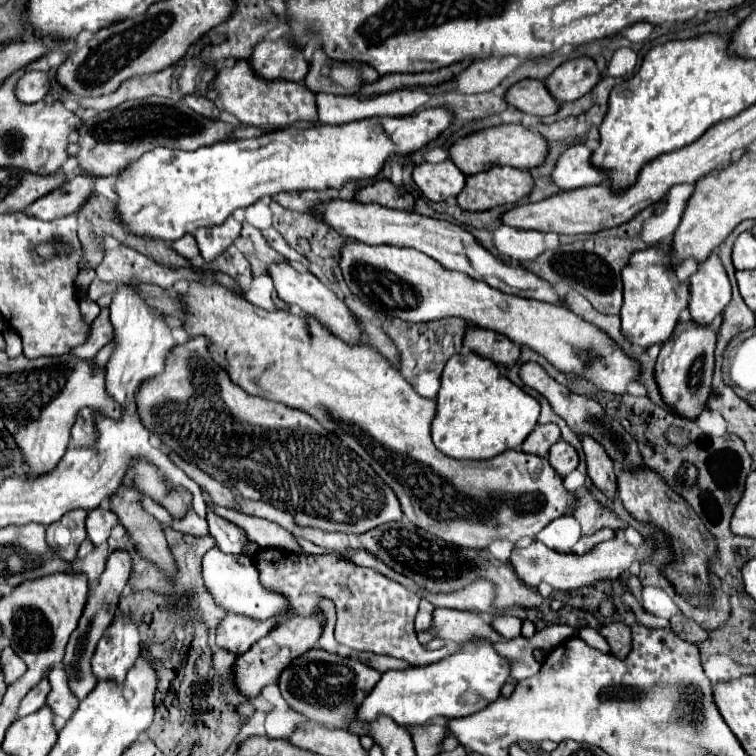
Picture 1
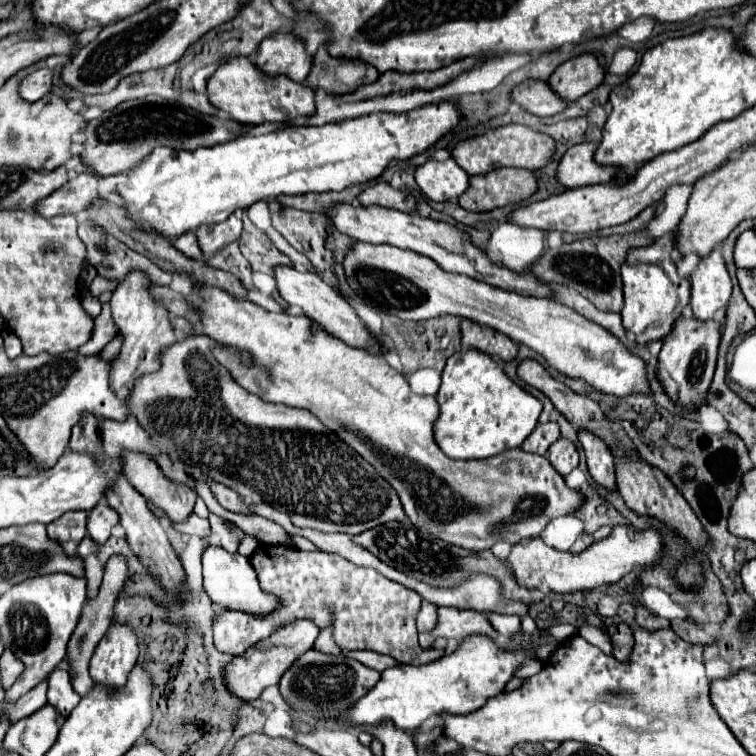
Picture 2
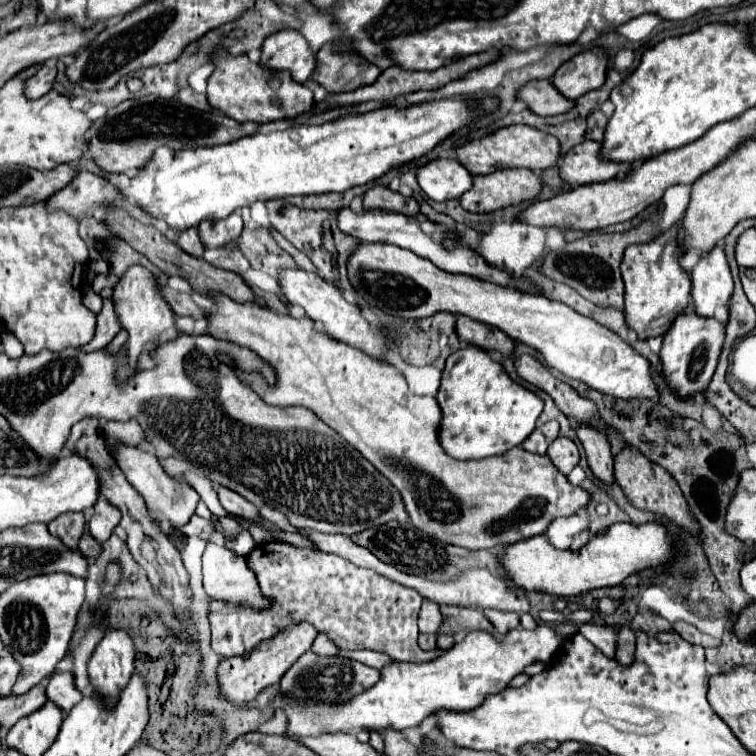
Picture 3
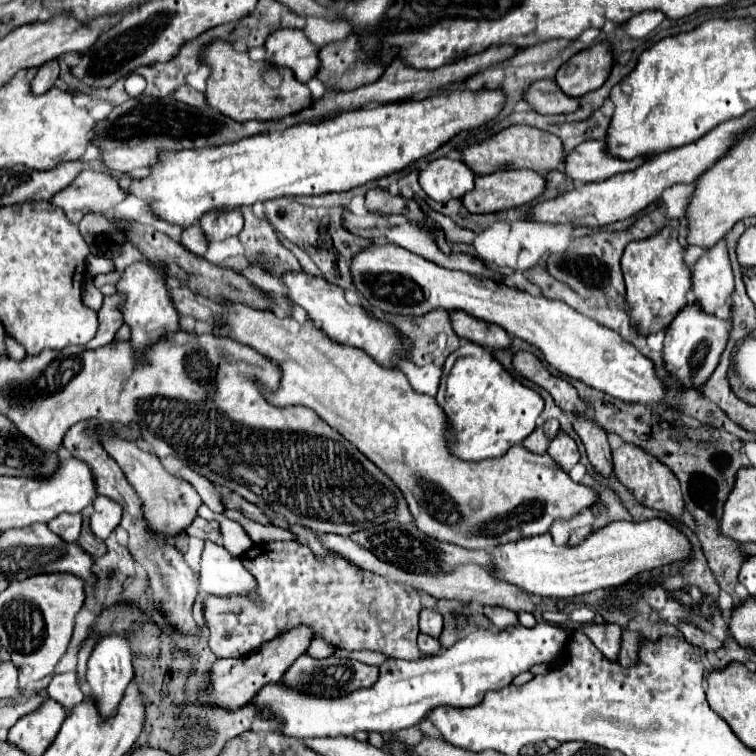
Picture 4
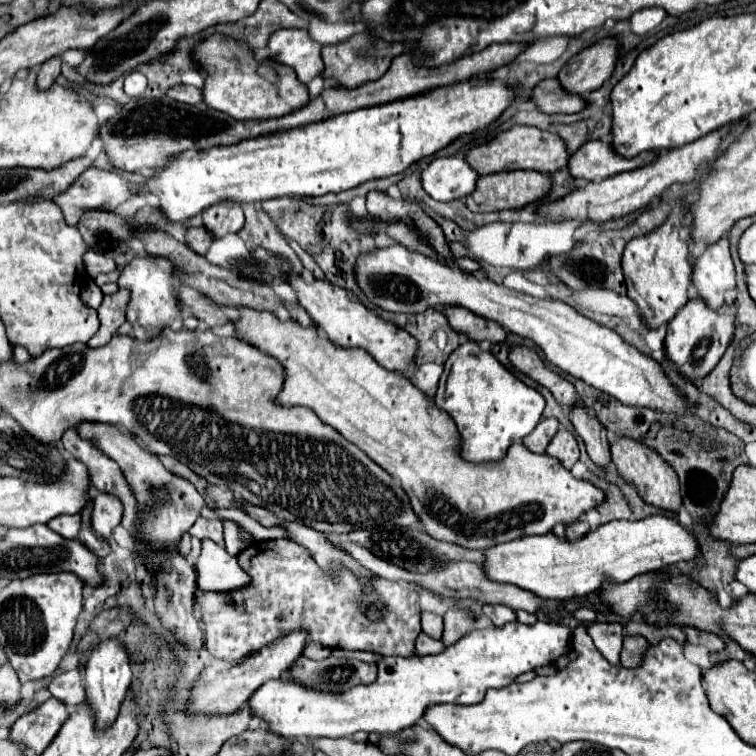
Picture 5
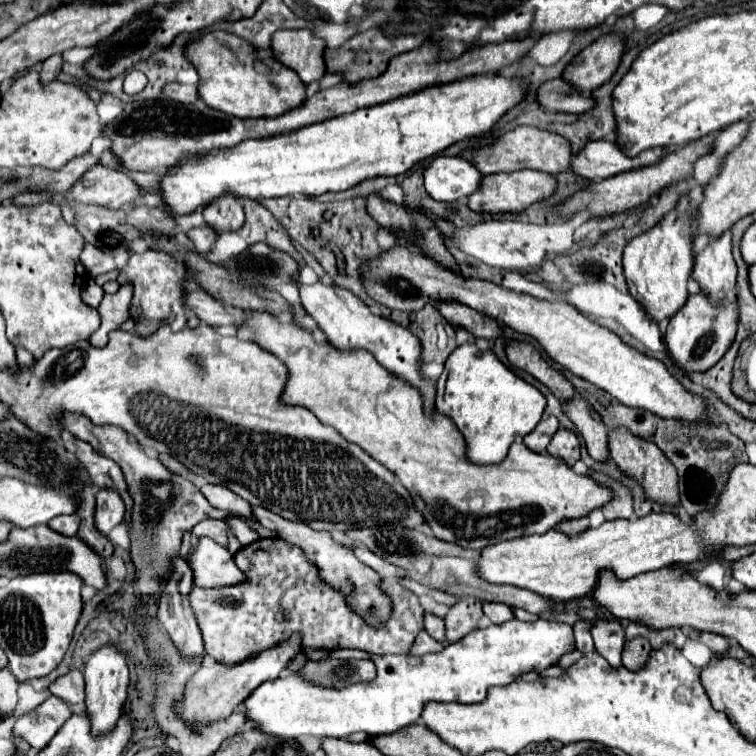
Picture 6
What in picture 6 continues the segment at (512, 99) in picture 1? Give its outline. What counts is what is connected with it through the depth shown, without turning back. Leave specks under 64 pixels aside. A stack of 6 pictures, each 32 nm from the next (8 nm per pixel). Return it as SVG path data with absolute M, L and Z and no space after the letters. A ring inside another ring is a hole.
M548 80L536 90L538 104L548 112L568 112L568 114L584 114L594 106L590 96L582 96L572 90L564 80Z

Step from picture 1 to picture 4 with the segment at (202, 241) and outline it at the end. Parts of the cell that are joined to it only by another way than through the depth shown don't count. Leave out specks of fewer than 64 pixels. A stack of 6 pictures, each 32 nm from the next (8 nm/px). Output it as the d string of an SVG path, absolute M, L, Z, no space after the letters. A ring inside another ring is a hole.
M236 210L226 212L226 214L208 214L200 220L200 228L204 232L204 238L210 244L226 240L230 236L238 236L242 230L242 224L244 224L244 218Z

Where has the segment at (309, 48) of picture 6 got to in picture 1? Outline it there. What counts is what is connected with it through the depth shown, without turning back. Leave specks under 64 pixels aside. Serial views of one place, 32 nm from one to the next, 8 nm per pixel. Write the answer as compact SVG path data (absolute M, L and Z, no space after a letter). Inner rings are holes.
M280 38L276 42L258 42L248 58L252 70L262 80L292 80L302 82L308 72L308 62L302 50Z

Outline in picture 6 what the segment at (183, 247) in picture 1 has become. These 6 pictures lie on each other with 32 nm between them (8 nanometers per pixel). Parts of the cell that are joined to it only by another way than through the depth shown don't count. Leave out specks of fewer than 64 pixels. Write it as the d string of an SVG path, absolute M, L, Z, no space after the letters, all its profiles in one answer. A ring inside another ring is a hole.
M200 226L200 228L192 228L186 232L188 240L192 240L194 248L198 254L208 254L208 250L212 248L212 244L216 242L216 232L210 228L210 226Z

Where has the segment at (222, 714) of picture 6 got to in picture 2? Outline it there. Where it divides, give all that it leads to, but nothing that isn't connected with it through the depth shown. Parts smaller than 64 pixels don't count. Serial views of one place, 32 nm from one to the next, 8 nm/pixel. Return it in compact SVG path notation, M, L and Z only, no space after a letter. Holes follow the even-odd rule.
M294 620L282 628L278 628L272 636L260 640L258 644L254 644L248 652L244 652L242 656L236 656L228 666L226 666L226 682L228 682L228 690L250 702L250 700L256 700L260 696L260 692L266 688L266 686L272 686L272 684L278 684L280 676L288 670L290 664L294 664L298 660L298 656L302 656L304 652L312 650L316 638L320 634L320 628L312 622L312 620Z

